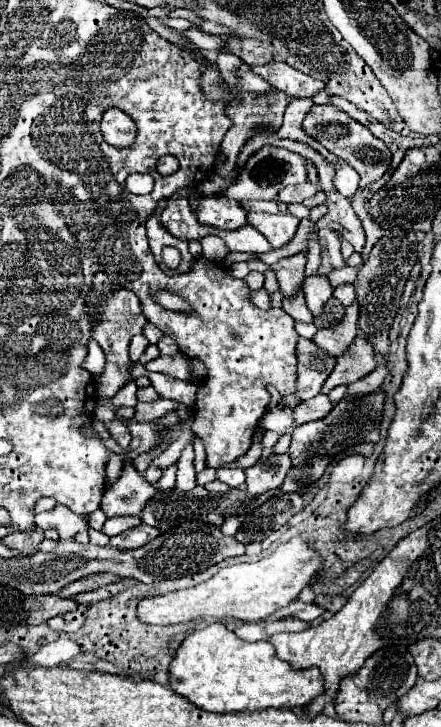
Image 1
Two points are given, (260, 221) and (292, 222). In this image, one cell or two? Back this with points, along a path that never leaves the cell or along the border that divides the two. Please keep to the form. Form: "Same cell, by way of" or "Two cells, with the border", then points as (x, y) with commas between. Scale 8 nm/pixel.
Same cell, by way of (276, 220)

